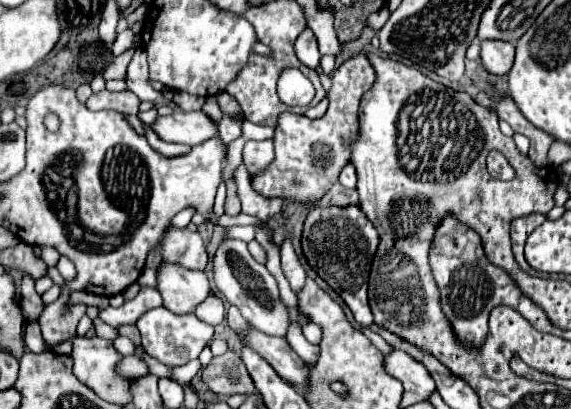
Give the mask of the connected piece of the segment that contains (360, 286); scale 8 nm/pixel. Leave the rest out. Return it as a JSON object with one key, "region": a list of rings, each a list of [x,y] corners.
{"region":[[[334,206],[334,208],[328,208],[328,212],[320,212],[320,220],[310,220],[310,218],[304,220],[302,252],[308,264],[318,272],[318,276],[332,290],[338,290],[340,298],[350,306],[354,320],[360,326],[372,324],[372,312],[368,306],[366,288],[368,288],[372,258],[376,254],[378,244],[380,244],[380,236],[374,224],[364,216],[364,212],[358,206],[348,206],[348,208]]]}

